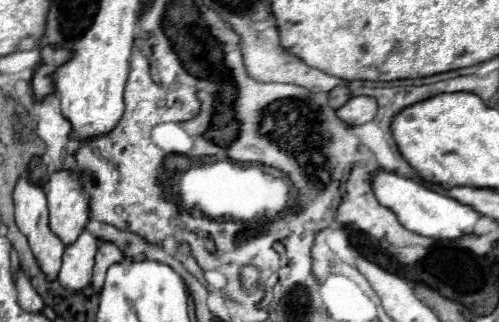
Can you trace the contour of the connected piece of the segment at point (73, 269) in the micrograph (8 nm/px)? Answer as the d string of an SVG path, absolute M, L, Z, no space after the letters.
M82 230L78 240L64 248L58 282L66 290L78 292L90 284L96 250L98 250L98 238L92 236L88 230Z

